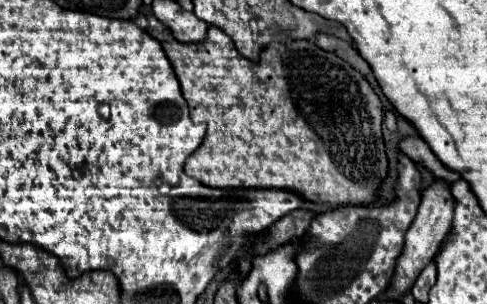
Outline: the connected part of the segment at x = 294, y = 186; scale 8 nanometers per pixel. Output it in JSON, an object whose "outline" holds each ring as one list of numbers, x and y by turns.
{"outline":[[149,16,149,28,147,32,161,42,173,70,175,76,181,84,181,92,183,98,187,100,189,112,193,120,205,122,207,124,207,134,201,142,201,146,187,158,185,162,185,174,191,178,197,178,201,184,205,186,213,186,213,188,287,188,293,192,299,192,303,198,307,200,315,200,315,202,329,202,329,204,361,204,361,202,371,202,375,200,377,188,381,184,381,180,387,176,387,156,385,156,385,144,383,144,383,134,381,134,381,124,383,124,383,104,381,98,375,94,375,90,371,88,371,84,367,82,367,78,363,74,359,74,353,66,349,66,345,60,341,60,339,56,321,50,315,42,299,42,293,40,289,44,269,44,261,50,261,58,259,62,251,62,247,58,243,58,231,44,225,46,213,46,213,48,205,48,207,40,203,42,193,42,193,44,181,44,179,40,173,38,171,30,167,30,167,26,163,26,155,16]]}

